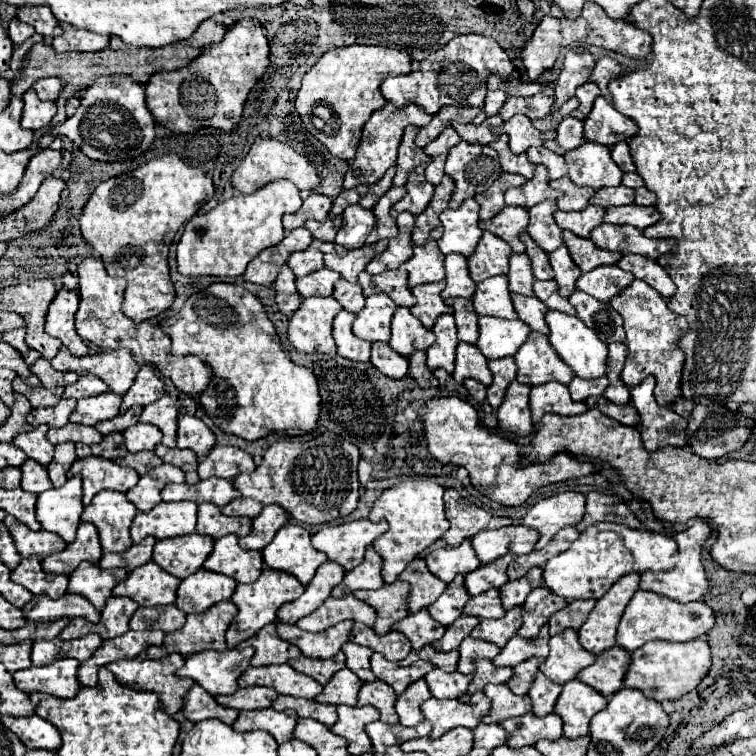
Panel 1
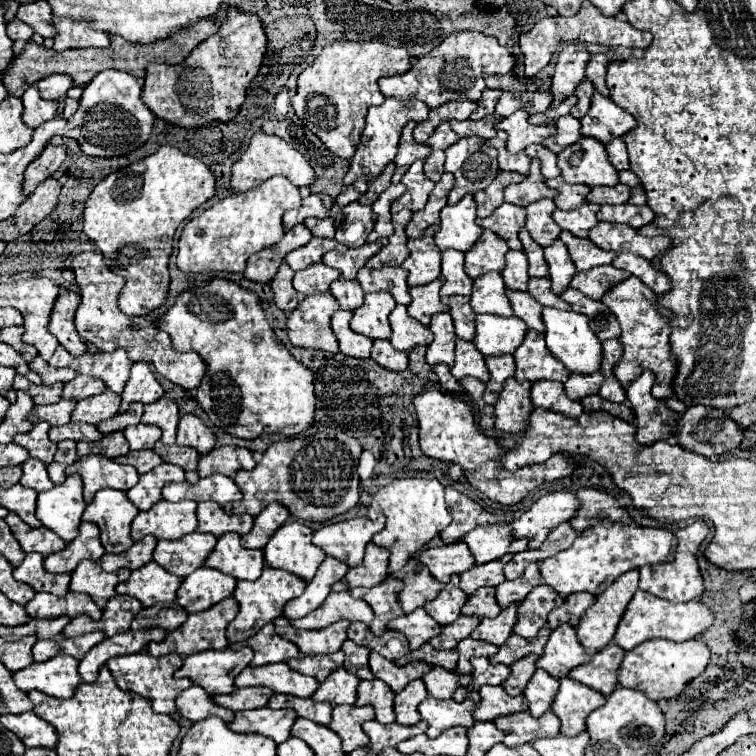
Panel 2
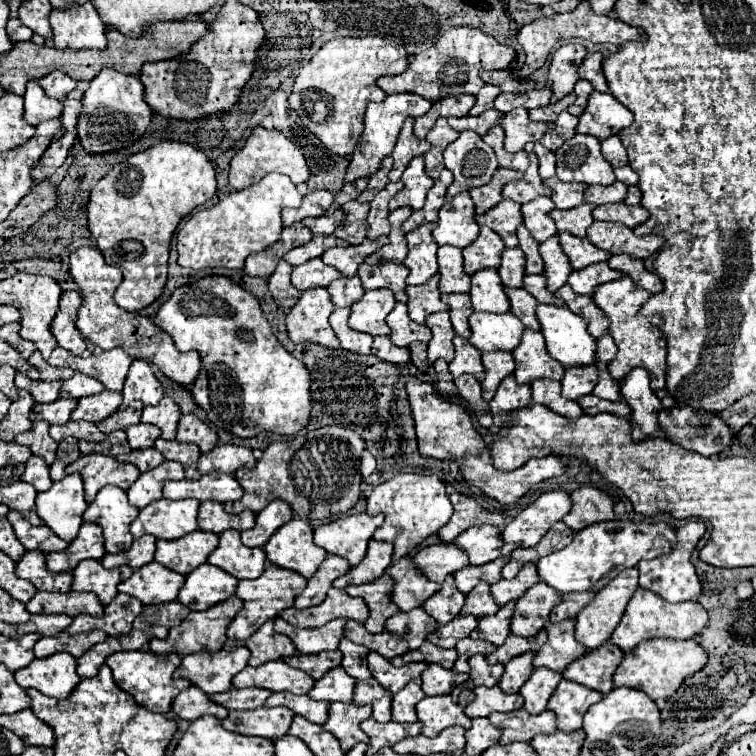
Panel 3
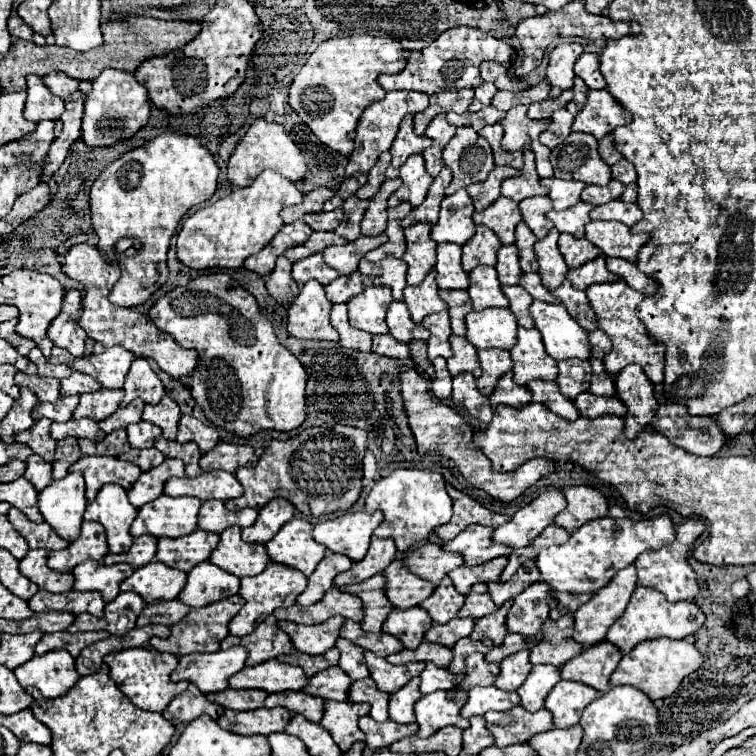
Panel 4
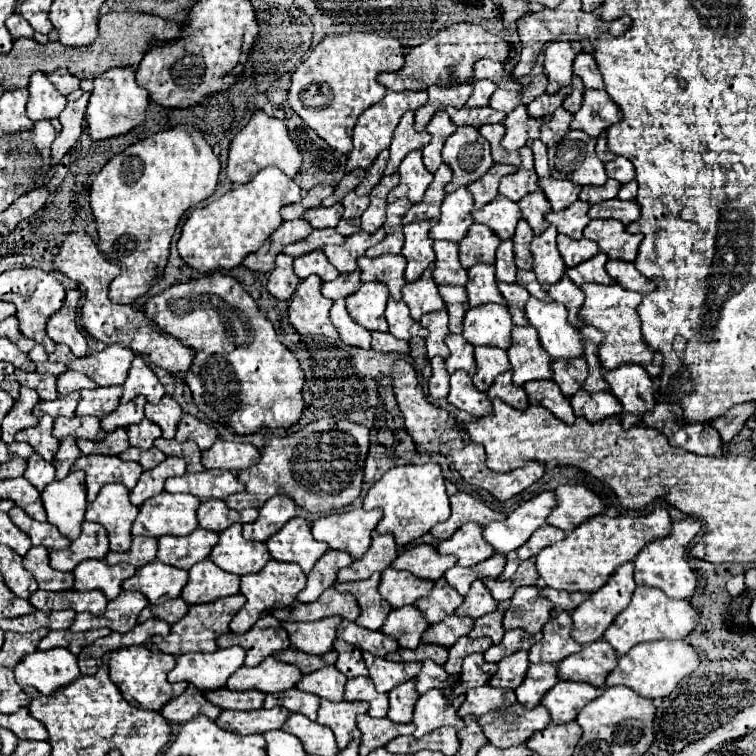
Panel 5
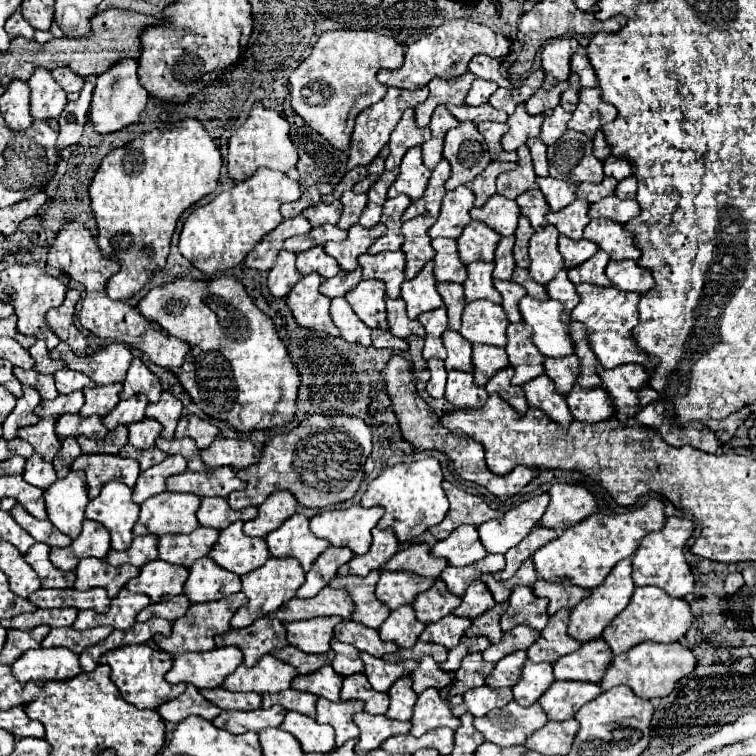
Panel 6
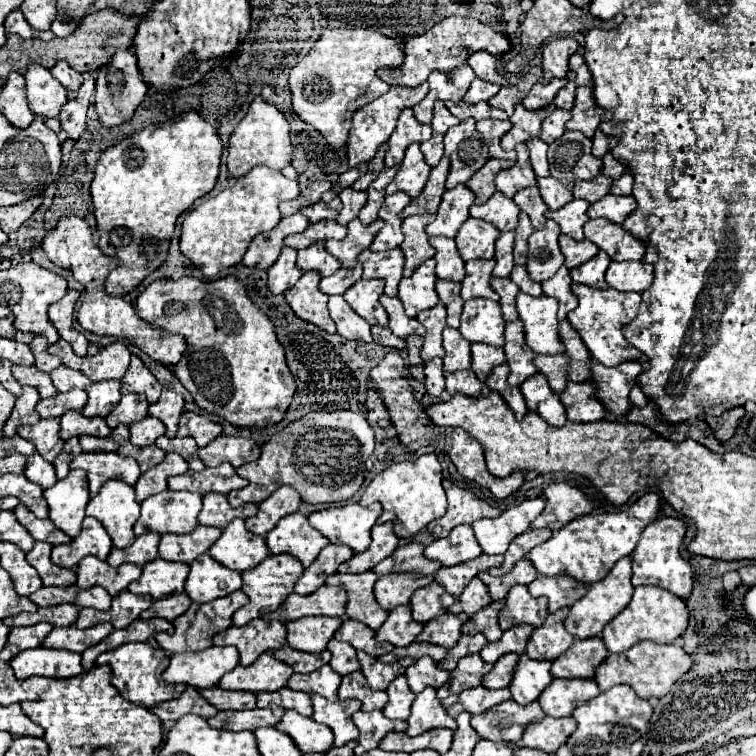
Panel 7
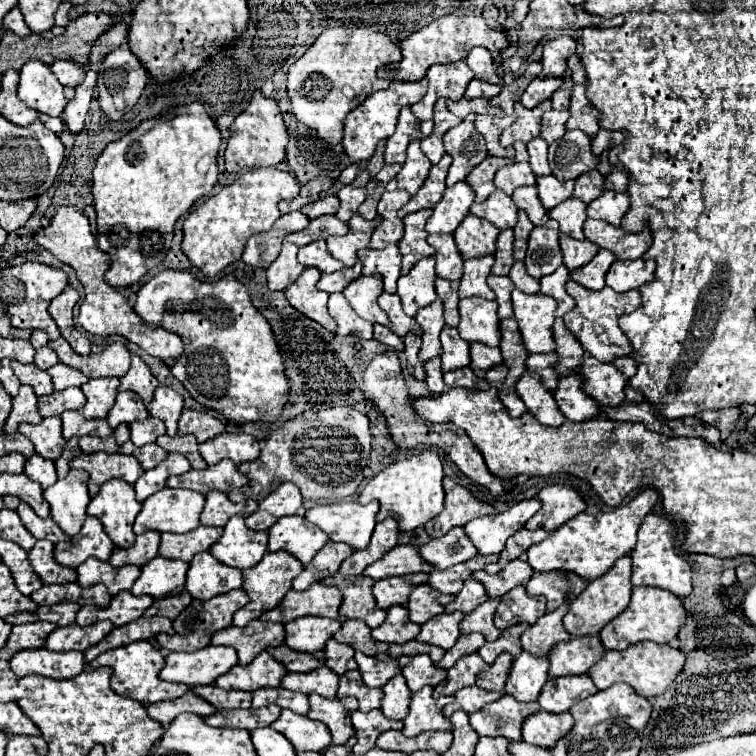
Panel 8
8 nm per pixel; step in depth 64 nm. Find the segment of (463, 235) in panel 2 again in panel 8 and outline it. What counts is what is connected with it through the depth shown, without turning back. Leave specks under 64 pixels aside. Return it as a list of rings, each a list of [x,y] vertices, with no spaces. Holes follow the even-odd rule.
[[[466,182],[446,188],[442,200],[436,204],[432,218],[426,222],[428,234],[454,234],[458,224],[468,216],[474,192]]]

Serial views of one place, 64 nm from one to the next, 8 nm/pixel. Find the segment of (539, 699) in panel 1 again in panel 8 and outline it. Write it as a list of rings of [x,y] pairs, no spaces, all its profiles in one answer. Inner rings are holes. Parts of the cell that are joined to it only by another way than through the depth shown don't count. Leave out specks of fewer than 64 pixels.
[[[522,652],[510,670],[506,680],[506,692],[520,702],[532,702],[538,698],[542,686],[548,682],[548,658],[538,658]]]

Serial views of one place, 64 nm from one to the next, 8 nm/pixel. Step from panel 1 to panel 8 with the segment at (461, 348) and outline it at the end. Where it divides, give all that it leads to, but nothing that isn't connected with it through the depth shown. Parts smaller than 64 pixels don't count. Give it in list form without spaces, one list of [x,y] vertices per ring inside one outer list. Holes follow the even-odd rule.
[[[446,326],[440,334],[442,340],[442,370],[456,370],[470,366],[470,344],[460,338],[458,330],[452,326]]]

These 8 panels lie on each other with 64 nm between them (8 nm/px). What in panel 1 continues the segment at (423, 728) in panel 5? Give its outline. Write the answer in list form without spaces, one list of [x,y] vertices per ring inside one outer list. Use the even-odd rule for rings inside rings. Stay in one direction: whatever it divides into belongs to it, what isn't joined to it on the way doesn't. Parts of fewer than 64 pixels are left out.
[[[476,692],[474,702],[468,704],[462,704],[460,700],[438,700],[438,698],[430,698],[422,704],[426,720],[430,720],[434,726],[430,738],[440,738],[442,734],[446,734],[456,726],[476,728],[480,716],[488,714],[488,708],[490,704],[484,692]]]

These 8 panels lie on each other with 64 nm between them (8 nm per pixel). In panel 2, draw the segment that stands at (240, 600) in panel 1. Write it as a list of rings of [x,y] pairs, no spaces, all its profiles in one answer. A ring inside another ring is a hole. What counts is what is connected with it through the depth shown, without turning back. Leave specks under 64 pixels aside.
[[[270,566],[264,568],[262,576],[254,582],[238,582],[236,590],[234,590],[234,600],[238,602],[240,606],[240,612],[238,616],[228,624],[228,630],[226,630],[226,638],[230,644],[234,642],[242,642],[242,640],[248,640],[250,636],[254,636],[264,624],[272,622],[274,618],[278,618],[282,614],[282,608],[288,600],[292,598],[298,598],[306,588],[306,582],[302,578],[298,578],[296,574],[290,574],[286,570],[272,570]]]

